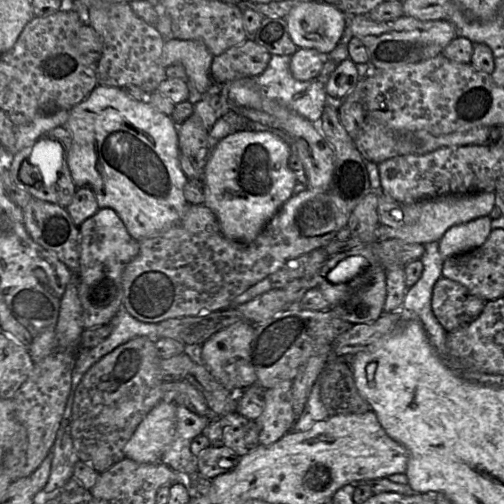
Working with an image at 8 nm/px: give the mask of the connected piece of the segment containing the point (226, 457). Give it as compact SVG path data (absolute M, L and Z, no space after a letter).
M210 446L198 456L198 472L205 478L214 479L234 470L240 458L237 453L226 446Z

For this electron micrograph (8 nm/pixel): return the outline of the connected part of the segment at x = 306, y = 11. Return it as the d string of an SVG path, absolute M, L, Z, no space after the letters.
M323 1L299 3L284 19L298 48L315 49L323 54L334 49L347 25L346 14Z

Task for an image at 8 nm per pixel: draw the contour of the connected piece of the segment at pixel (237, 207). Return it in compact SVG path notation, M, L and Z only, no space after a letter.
M240 130L223 138L213 150L203 171L205 201L216 216L223 235L240 243L251 243L271 218L293 196L296 176L289 166L291 147L270 131Z

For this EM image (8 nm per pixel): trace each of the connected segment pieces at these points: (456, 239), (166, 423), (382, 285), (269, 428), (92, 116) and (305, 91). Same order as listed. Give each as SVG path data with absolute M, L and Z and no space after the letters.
M482 216L450 227L438 241L444 260L481 246L490 235L491 221L489 216Z
M160 401L146 415L125 445L125 458L138 463L161 462L176 431L176 409L175 403Z
M360 246L358 248L350 250L349 251L349 256L354 256L354 255L360 255L360 256L363 256L364 258L363 257L348 258L348 259L344 260L343 262L341 262L338 265L338 267L331 268L329 272L331 272L332 269L335 269L336 277L340 278L340 277L343 277L345 275L348 275L349 273L351 273L357 267L357 274L356 275L354 275L351 279L349 279L348 281L345 281L343 283L332 283L328 280L327 276L321 275L320 282L317 286L317 288L321 291L321 293L323 294L325 299L329 302L330 309L335 311L343 320L346 320L346 321L350 322L351 324L363 324L363 323L373 322L373 321L377 320L384 312L384 305L385 305L386 294L387 294L387 289L386 289L387 270L382 266L382 264L379 261L377 261L377 257L371 251L371 246Z
M285 380L264 391L265 408L255 420L259 429L259 445L269 446L288 434L296 418L291 404L293 381Z
M101 84L70 110L64 125L72 135L71 148L64 155L76 187L90 188L98 206L114 210L130 236L138 242L169 229L188 206L183 192L188 179L180 167L176 126L170 116L156 110L147 100L133 99L119 87Z
M271 55L269 64L263 73L245 79L250 79L250 88L257 90L263 97L278 102L311 122L319 122L324 107L332 102L327 96L325 86L316 78L308 81L296 80L290 71L290 61L289 55Z

